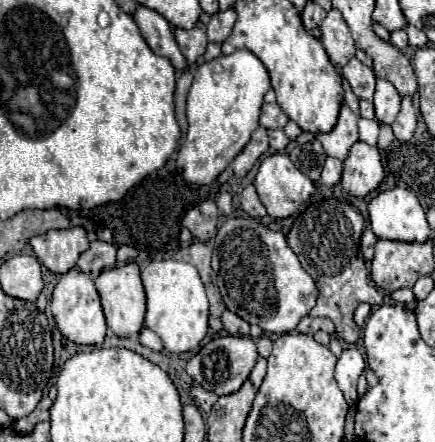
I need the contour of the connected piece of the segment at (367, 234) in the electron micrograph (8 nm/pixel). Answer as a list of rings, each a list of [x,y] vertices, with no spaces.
[[[364,229],[364,235],[362,235],[362,241],[360,241],[360,247],[362,247],[362,255],[366,261],[372,259],[372,253],[374,253],[374,245],[376,245],[376,235],[372,233],[372,229]]]

